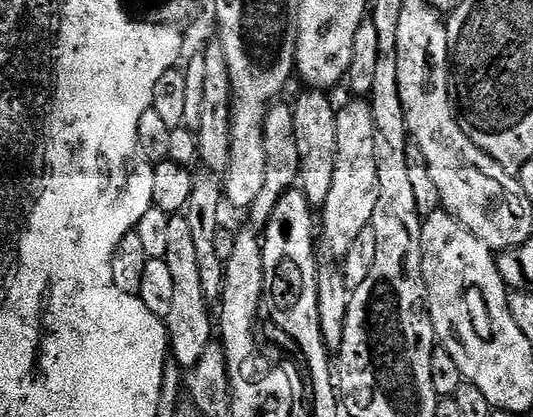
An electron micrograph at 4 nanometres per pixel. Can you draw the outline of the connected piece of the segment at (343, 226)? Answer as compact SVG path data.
M350 98L350 103L340 104L335 121L337 160L331 193L327 197L320 216L325 229L325 247L334 255L334 260L344 260L347 249L355 237L363 233L373 222L375 205L379 201L379 169L375 169L375 117L371 105L364 98Z

